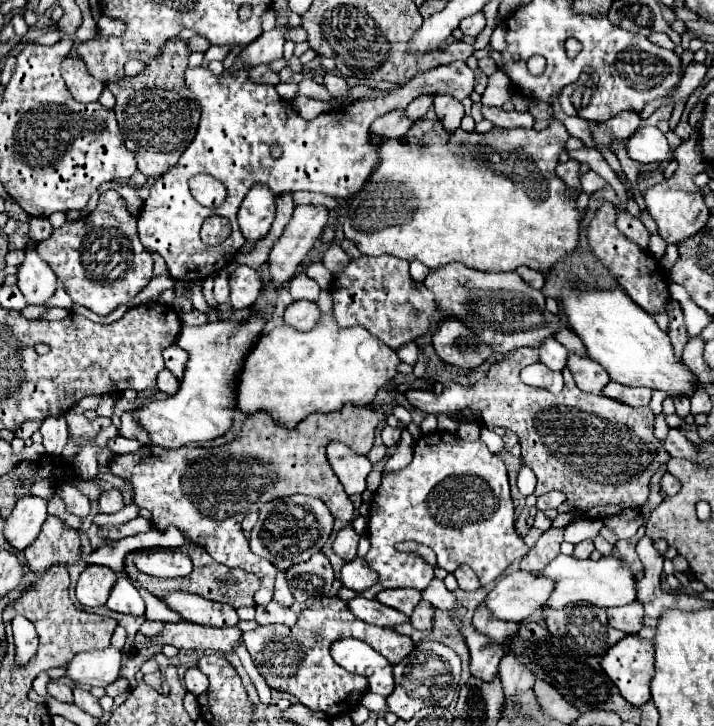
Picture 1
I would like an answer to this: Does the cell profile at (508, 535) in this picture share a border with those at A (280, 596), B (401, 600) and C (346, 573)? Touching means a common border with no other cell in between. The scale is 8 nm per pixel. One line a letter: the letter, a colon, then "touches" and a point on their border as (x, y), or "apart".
A: apart
B: touches (405, 587)
C: touches (371, 568)

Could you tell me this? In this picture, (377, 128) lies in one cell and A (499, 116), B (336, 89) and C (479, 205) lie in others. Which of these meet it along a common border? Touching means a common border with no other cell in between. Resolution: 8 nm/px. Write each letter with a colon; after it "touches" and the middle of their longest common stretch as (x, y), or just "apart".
A: apart
B: apart
C: touches (403, 134)

